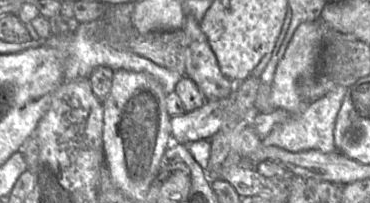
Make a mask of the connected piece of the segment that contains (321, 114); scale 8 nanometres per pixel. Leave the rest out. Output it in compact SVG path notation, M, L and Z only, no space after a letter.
M339 86L328 92L321 99L310 102L302 113L293 114L286 121L276 124L272 131L262 139L262 142L292 153L312 149L323 153L336 152L334 141L335 122L347 90L347 87Z

